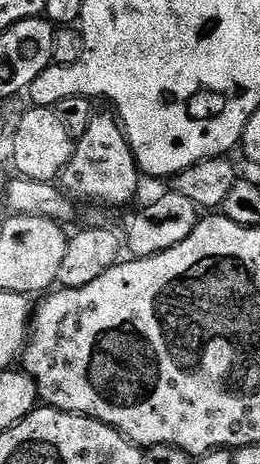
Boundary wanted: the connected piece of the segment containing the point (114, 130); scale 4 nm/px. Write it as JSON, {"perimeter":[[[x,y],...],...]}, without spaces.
{"perimeter":[[[95,112],[92,123],[88,123],[88,131],[84,131],[74,146],[74,154],[64,167],[60,185],[71,198],[79,202],[103,201],[106,205],[126,205],[138,193],[140,170],[126,138],[126,130],[117,116],[107,113]]]}

